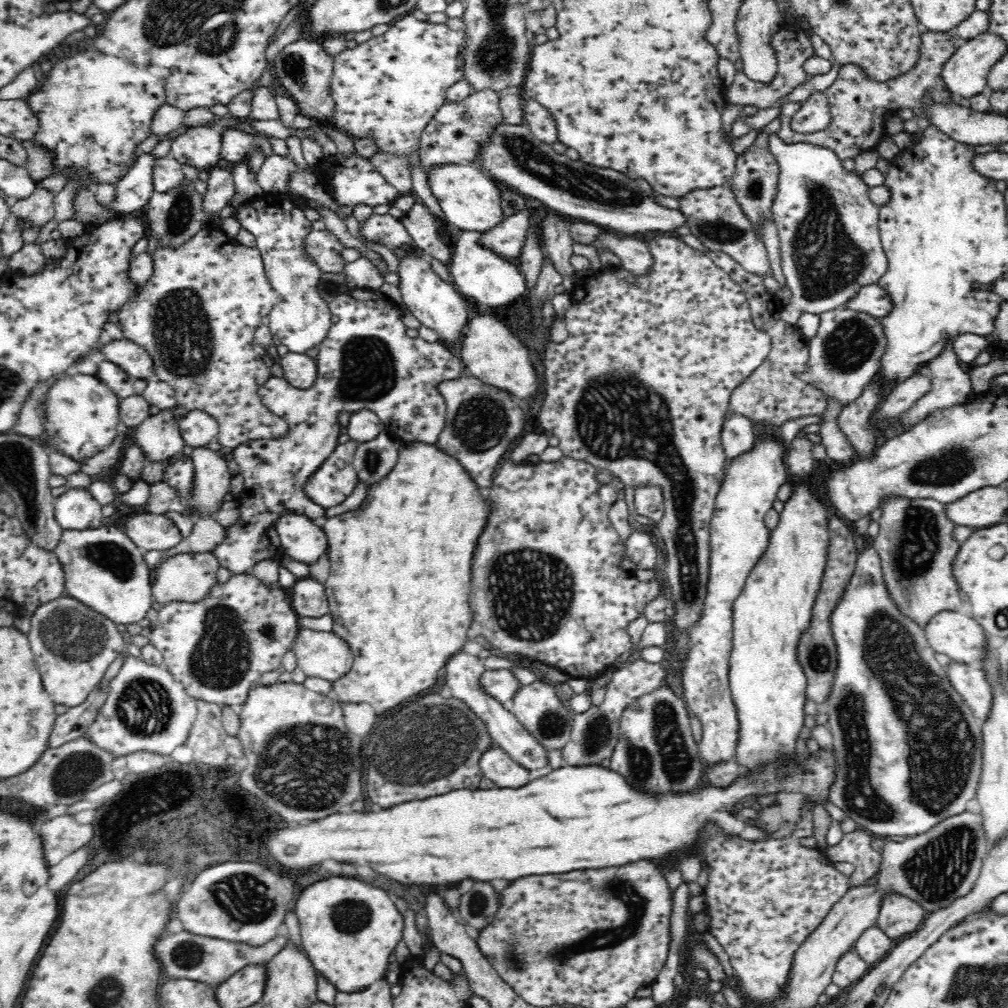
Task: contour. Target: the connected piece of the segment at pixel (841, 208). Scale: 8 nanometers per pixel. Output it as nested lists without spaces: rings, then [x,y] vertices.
[[[776,132],[769,133],[768,144],[780,165],[777,195],[771,209],[780,241],[781,265],[791,292],[790,300],[782,305],[780,317],[796,326],[797,320],[806,313],[820,315],[844,307],[863,286],[879,284],[887,271],[889,260],[879,235],[879,207],[870,201],[868,185],[859,178],[859,173],[876,168],[879,153],[872,150],[859,154],[855,158],[856,170],[846,174],[843,161],[828,147],[806,141],[784,143]]]

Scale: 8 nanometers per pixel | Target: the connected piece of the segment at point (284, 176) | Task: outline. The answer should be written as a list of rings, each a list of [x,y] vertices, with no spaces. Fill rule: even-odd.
[[[276,153],[270,155],[260,168],[256,180],[260,185],[261,195],[269,192],[284,195],[290,182],[290,173],[296,170],[296,164],[290,157],[282,157]]]

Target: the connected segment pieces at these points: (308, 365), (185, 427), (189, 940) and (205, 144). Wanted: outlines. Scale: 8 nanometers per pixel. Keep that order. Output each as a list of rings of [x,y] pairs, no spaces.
[[[289,352],[280,359],[279,364],[289,386],[306,390],[314,384],[317,377],[316,361],[305,353]]]
[[[190,410],[178,419],[180,432],[186,446],[207,446],[217,436],[218,421],[203,410]]]
[[[181,931],[164,934],[164,938],[155,944],[155,955],[161,962],[161,968],[164,968],[164,974],[168,974],[170,979],[186,978],[216,987],[245,966],[266,964],[284,948],[288,940],[284,936],[277,936],[260,946],[250,946],[244,942],[225,941]]]
[[[216,127],[193,128],[178,135],[172,142],[171,157],[179,164],[199,171],[218,168],[221,158],[222,131]]]

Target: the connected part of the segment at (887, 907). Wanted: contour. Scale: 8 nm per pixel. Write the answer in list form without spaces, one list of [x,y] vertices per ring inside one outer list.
[[[890,890],[880,902],[877,925],[891,939],[902,938],[921,927],[924,914],[925,909],[916,901]]]

